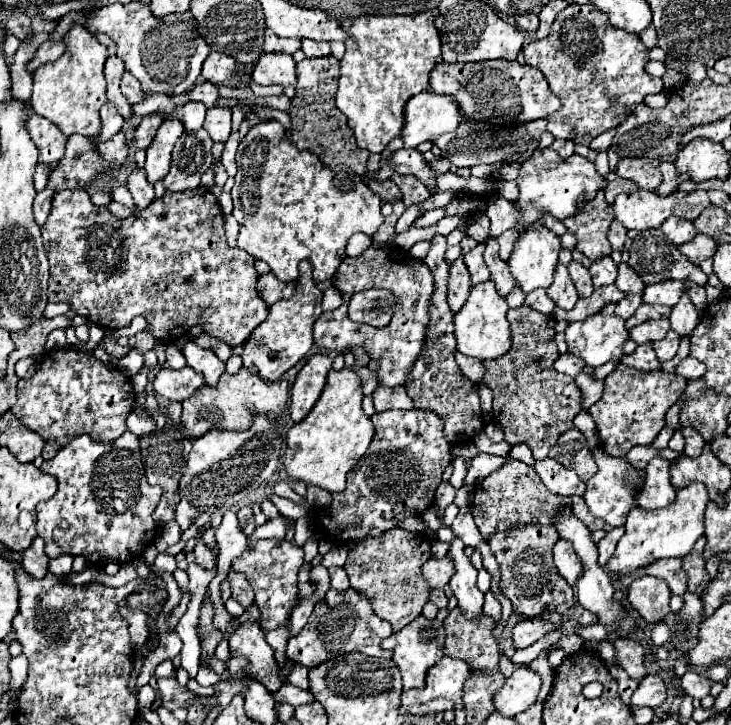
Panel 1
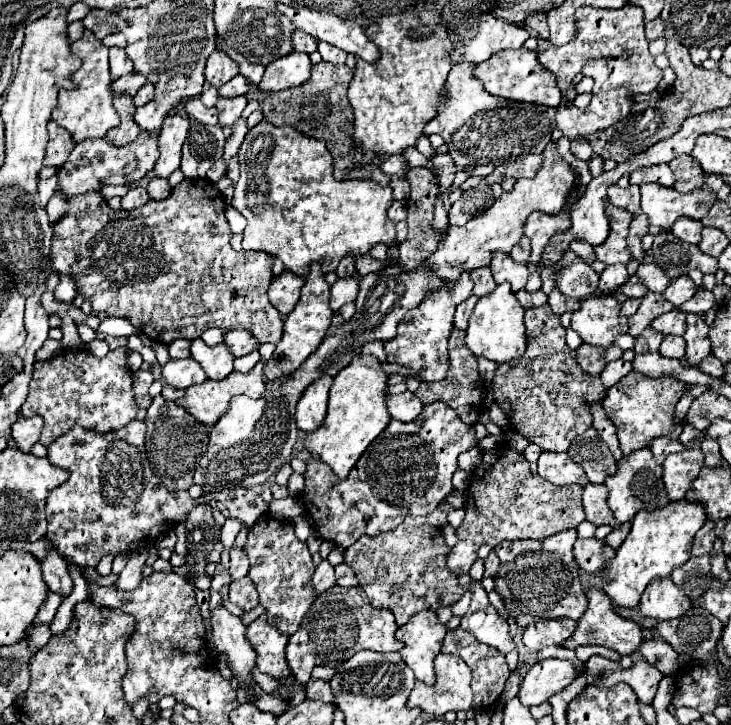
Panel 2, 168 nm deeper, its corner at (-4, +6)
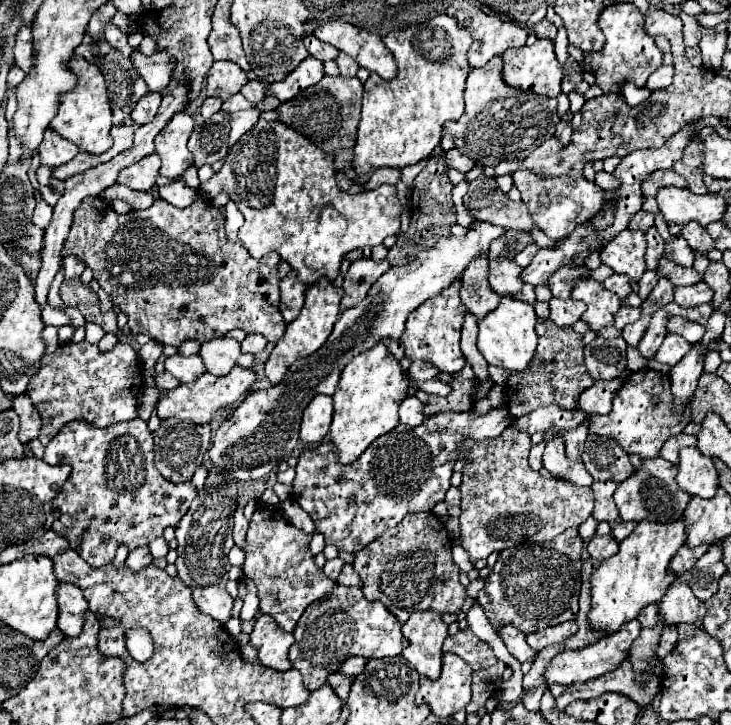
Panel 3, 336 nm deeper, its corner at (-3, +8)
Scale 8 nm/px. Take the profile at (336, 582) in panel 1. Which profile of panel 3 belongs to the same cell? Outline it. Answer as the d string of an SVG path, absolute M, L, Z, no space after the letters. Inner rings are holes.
M344 564L340 576L338 576L338 584L342 586L362 586L362 580L360 576L352 570L352 564Z

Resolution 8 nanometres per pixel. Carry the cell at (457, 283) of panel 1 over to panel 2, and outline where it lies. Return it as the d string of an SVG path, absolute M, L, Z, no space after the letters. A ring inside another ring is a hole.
M471 294L467 300L463 300L463 302L457 306L457 310L455 310L455 326L457 326L457 328L461 328L461 330L467 328L467 322L469 322L469 316L471 316L475 304L477 304L477 296Z

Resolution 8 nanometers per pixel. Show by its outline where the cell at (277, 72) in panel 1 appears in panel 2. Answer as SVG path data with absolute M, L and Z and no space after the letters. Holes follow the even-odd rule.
M291 52L266 67L258 87L265 92L277 92L303 84L309 78L311 60L307 54Z

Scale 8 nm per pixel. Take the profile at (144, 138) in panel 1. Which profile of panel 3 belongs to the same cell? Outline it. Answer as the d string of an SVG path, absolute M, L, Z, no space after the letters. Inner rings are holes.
M150 154L146 158L142 158L140 162L136 162L130 168L124 168L118 176L118 184L124 184L132 190L140 190L140 192L150 192L156 186L156 178L160 172L160 158L156 154Z

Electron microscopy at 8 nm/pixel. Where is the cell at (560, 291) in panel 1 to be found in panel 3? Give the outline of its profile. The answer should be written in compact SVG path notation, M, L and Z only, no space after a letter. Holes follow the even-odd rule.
M572 298L550 300L550 320L554 320L556 326L574 326L584 312L586 312L586 304L580 300L572 300Z

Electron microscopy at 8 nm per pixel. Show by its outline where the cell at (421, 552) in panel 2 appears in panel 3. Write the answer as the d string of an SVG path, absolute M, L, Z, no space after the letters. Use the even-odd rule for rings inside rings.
M414 512L414 514L406 514L406 518L398 526L386 530L380 538L358 550L354 554L356 556L354 570L360 574L364 582L364 596L368 600L380 600L402 624L410 618L412 612L434 610L440 614L444 612L456 614L460 612L460 606L466 600L466 592L464 586L458 582L460 570L454 564L450 550L452 550L452 540L442 520L434 516L434 512Z

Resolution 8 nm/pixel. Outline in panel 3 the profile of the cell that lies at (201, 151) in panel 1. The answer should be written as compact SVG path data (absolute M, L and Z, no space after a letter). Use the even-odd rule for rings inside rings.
M216 112L210 120L200 122L190 140L188 150L194 154L194 166L200 168L202 164L214 164L224 160L228 154L228 134L230 134L230 114Z

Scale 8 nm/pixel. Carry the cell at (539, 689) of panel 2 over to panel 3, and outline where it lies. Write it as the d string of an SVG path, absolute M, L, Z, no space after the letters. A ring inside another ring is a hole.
M630 620L630 622L626 622L626 626L622 626L618 632L614 632L614 634L608 634L606 638L602 638L602 640L598 640L596 644L590 644L590 646L586 646L586 648L582 648L582 650L576 650L576 652L560 652L554 660L552 660L552 664L550 664L550 668L546 668L546 682L548 682L548 686L550 684L564 684L564 686L570 686L570 684L574 684L574 682L586 682L586 680L592 680L592 678L598 678L598 676L602 676L602 674L606 674L606 672L610 672L610 670L614 670L614 666L620 666L626 658L628 658L628 652L630 652L630 646L632 646L632 642L638 638L638 634L640 634L640 622L638 620Z

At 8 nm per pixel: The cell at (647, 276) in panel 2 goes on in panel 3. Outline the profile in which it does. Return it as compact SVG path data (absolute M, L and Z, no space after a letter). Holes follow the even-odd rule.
M666 258L660 260L658 274L666 274L674 286L692 286L702 282L702 274L698 274L694 268L682 268Z

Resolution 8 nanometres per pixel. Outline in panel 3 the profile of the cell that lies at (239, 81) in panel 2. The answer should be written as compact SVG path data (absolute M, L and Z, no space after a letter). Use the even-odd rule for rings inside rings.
M248 82L246 88L240 90L240 92L242 92L250 102L258 104L258 102L262 102L264 96L266 96L266 84L262 84L262 82Z

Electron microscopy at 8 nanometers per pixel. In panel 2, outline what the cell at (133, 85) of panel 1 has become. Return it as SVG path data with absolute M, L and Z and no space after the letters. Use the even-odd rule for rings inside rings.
M147 82L147 84L143 84L143 88L139 88L139 92L135 94L133 102L135 102L135 106L143 106L143 104L147 104L151 98L153 98L153 86L151 86L151 82Z

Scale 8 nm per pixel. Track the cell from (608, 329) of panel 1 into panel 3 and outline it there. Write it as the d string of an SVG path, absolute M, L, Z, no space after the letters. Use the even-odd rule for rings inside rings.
M578 278L570 298L582 300L588 306L582 320L588 322L594 332L604 326L612 326L614 314L620 308L620 300L616 298L616 294L606 292L602 282L596 282L594 278Z

